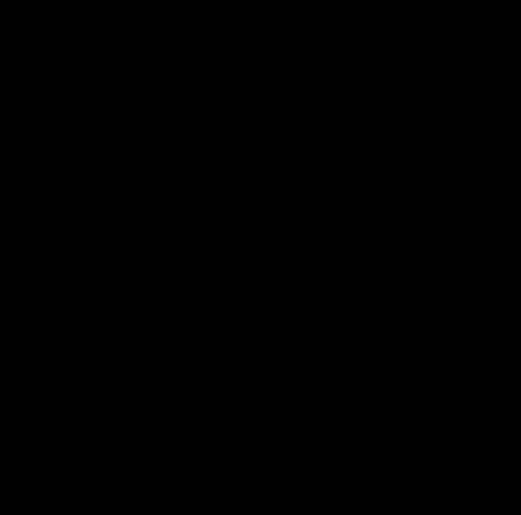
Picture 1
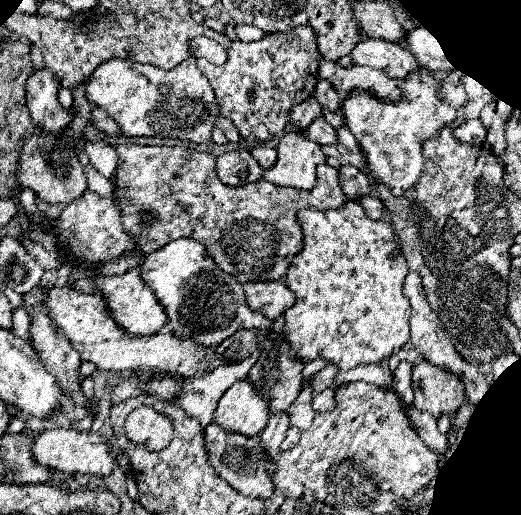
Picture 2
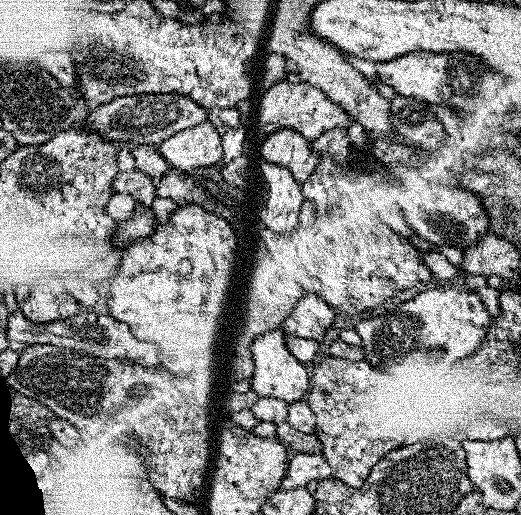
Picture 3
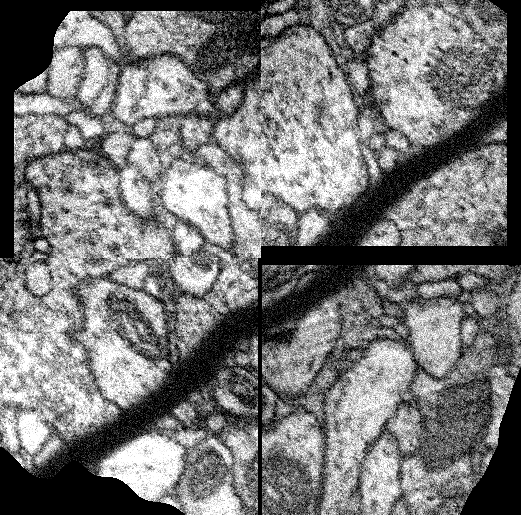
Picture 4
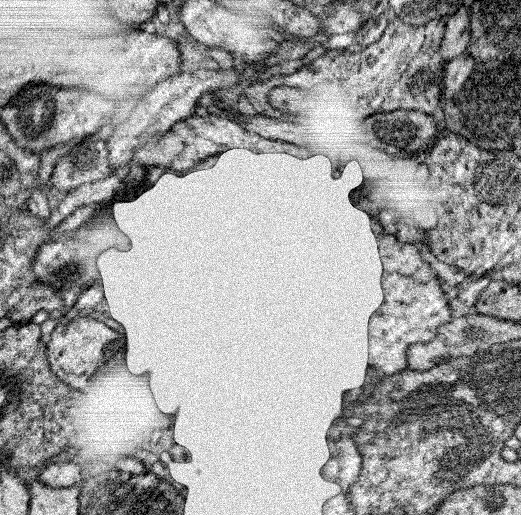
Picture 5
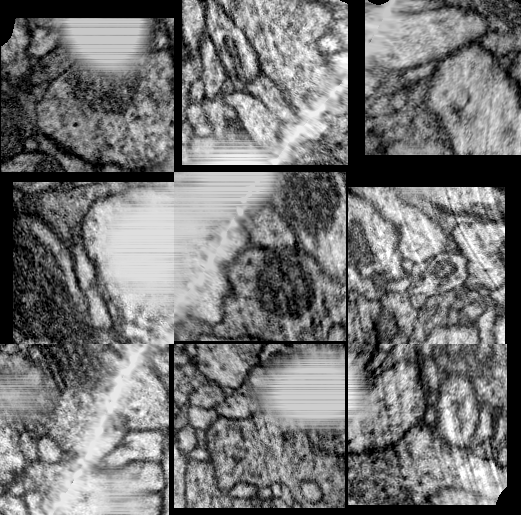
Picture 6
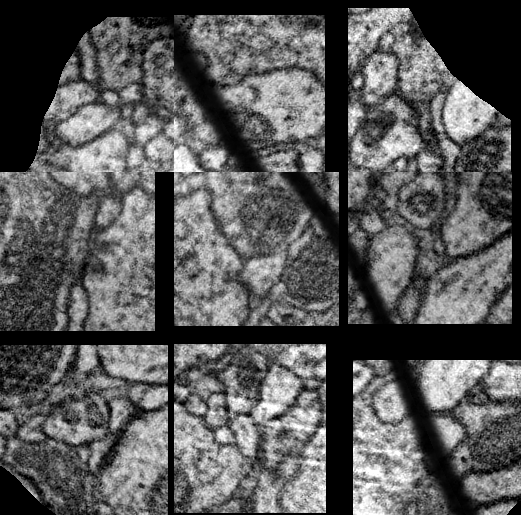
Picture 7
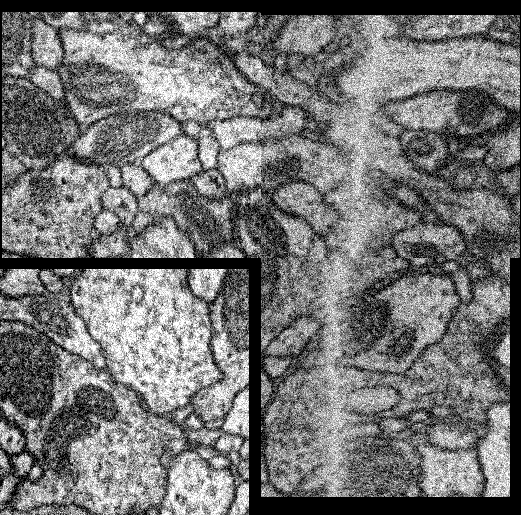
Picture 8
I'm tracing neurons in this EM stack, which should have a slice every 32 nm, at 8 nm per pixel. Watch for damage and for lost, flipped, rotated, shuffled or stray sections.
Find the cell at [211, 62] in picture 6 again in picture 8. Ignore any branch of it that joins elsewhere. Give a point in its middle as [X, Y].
[135, 179]

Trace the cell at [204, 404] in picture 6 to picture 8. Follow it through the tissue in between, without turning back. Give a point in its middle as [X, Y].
[227, 444]

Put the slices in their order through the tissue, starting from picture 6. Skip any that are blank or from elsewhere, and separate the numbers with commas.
6, 4, 7, 2, 5, 3, 8

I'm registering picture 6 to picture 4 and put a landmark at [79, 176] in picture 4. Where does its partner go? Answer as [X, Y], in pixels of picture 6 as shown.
[225, 448]

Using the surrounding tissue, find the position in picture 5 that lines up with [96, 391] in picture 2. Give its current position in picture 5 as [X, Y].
[219, 94]

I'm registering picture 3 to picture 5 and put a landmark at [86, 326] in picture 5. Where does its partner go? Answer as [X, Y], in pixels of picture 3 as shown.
[442, 295]

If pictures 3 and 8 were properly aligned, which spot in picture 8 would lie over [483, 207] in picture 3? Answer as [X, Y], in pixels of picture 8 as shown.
[464, 236]

